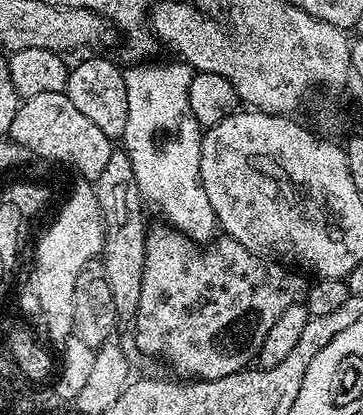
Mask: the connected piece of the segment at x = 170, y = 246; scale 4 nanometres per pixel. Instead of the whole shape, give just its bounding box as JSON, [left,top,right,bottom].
[135,226,307,380]

